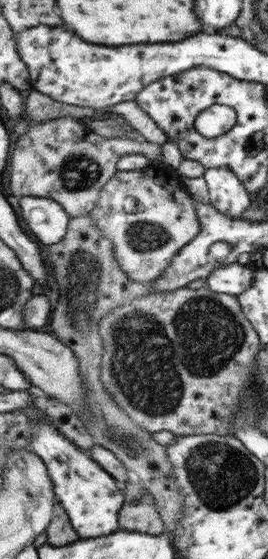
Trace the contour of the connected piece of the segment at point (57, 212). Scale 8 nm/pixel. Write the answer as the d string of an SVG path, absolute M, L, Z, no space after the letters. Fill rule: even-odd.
M42 196L20 198L23 220L42 244L60 243L67 234L71 215L58 200Z

